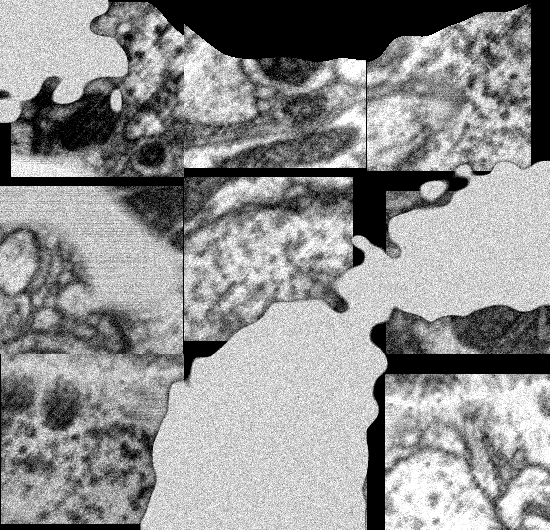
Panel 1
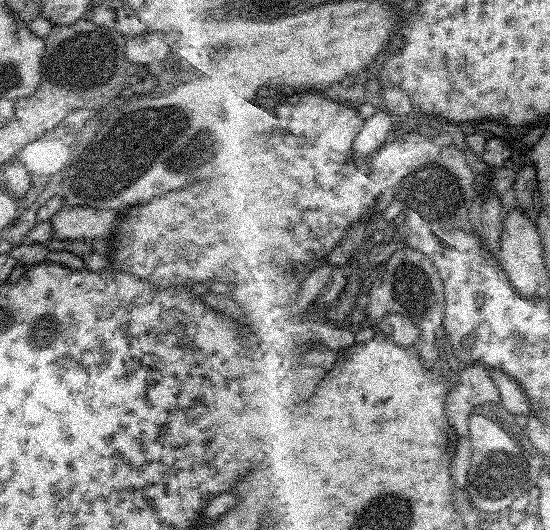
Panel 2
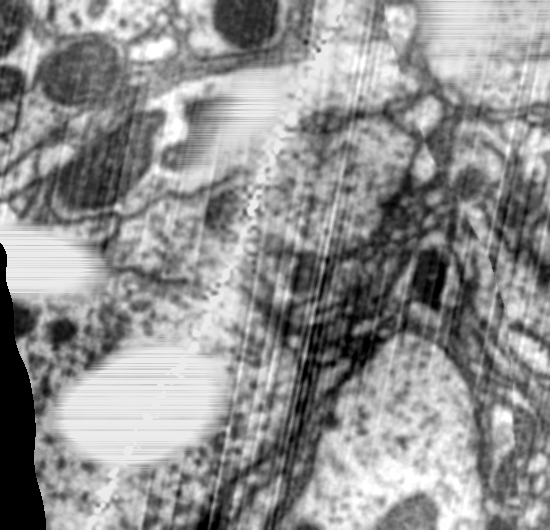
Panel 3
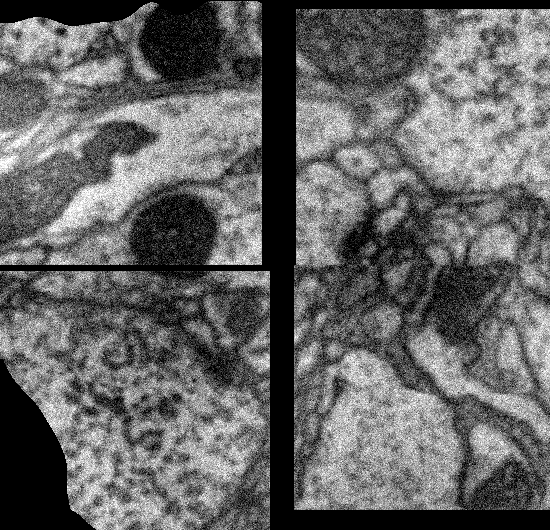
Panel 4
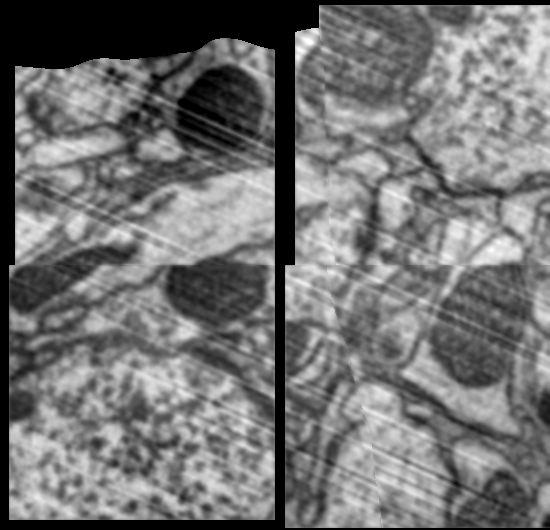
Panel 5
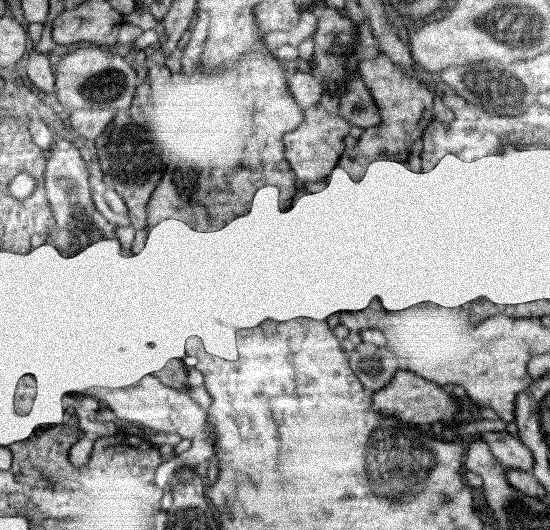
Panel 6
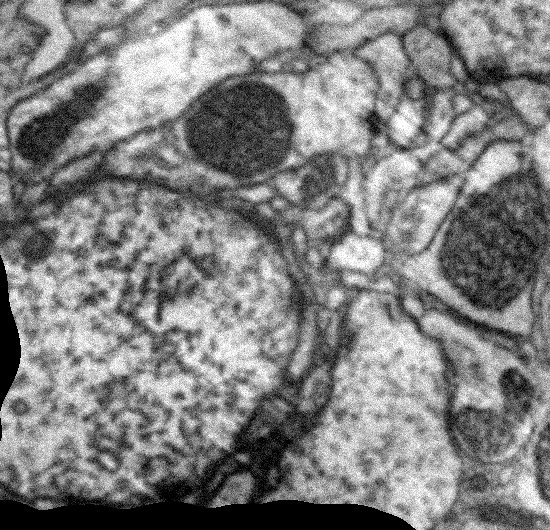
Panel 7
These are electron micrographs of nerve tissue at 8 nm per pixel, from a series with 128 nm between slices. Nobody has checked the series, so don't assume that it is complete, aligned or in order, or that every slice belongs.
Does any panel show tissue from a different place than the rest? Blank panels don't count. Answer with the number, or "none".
6

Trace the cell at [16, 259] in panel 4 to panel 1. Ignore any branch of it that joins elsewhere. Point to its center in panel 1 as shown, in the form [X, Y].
[78, 300]

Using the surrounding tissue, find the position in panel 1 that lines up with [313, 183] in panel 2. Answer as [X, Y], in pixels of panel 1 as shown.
[299, 258]

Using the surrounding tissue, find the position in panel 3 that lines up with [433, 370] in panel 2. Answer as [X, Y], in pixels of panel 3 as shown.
[458, 367]

